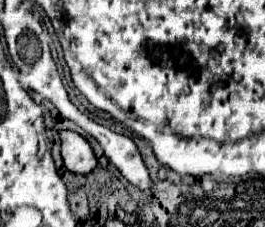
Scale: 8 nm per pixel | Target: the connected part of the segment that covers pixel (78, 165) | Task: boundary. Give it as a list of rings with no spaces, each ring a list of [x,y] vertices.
[[[63,130],[59,132],[59,136],[61,136],[61,156],[65,168],[75,174],[91,174],[99,164],[91,144],[77,132]]]

